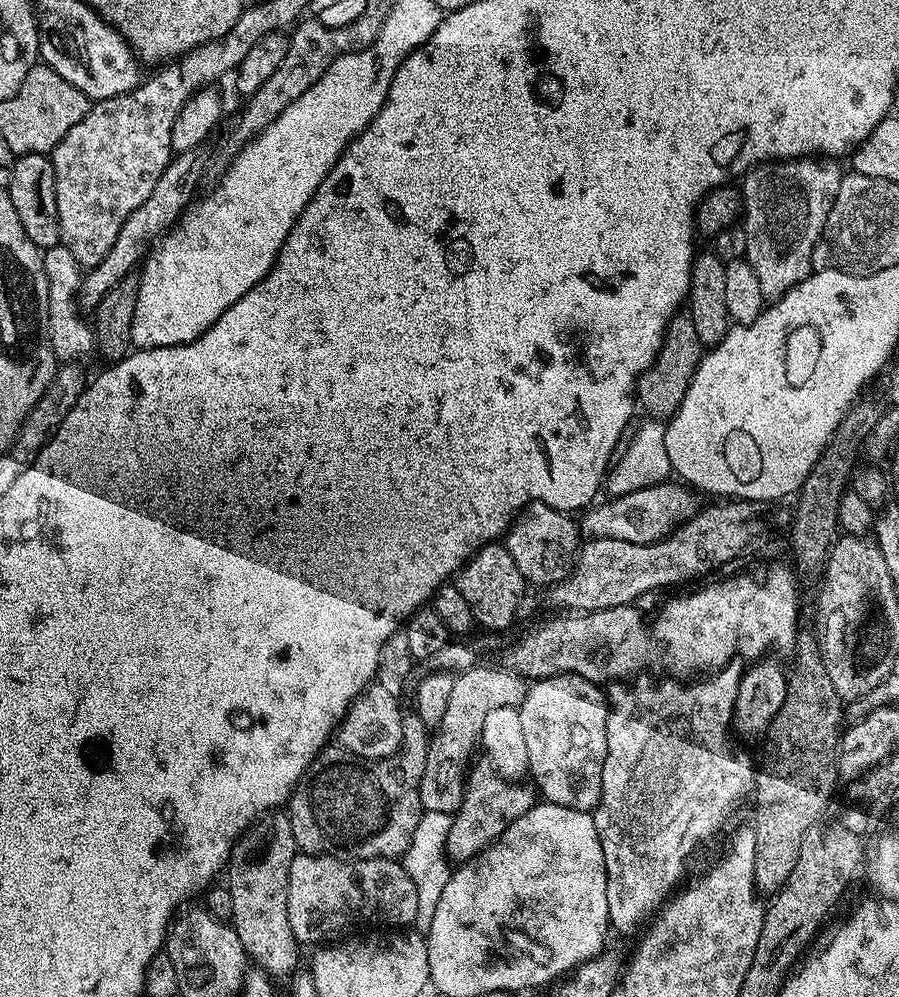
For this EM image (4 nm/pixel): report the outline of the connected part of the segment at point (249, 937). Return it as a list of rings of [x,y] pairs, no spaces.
[[[273,810],[259,817],[233,844],[226,868],[226,887],[234,902],[230,923],[248,953],[249,961],[256,963],[257,960],[263,971],[277,977],[295,973],[302,952],[301,945],[294,938],[294,930],[290,930],[290,914],[286,914],[288,871],[290,862],[294,862],[297,855],[290,818],[283,811]]]

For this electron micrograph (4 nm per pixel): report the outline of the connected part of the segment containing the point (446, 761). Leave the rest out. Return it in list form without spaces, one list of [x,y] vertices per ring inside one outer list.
[[[475,666],[456,676],[446,711],[431,733],[426,754],[426,770],[420,775],[420,807],[424,812],[456,813],[464,797],[464,782],[473,763],[472,755],[480,748],[482,725],[490,710],[498,706],[519,706],[528,693],[529,681],[511,670]]]

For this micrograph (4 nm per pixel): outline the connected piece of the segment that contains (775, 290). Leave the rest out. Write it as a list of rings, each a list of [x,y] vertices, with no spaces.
[[[797,158],[794,160],[777,160],[758,164],[748,169],[743,177],[742,195],[744,210],[742,227],[746,234],[744,255],[748,265],[758,277],[758,286],[769,301],[779,300],[795,284],[812,275],[812,255],[814,246],[826,226],[826,218],[832,209],[834,198],[838,194],[842,169],[832,158]]]

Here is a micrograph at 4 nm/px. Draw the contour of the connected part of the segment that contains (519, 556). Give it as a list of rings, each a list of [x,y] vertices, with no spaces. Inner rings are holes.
[[[533,500],[531,504],[524,505],[519,515],[508,525],[502,543],[510,558],[514,558],[518,574],[522,574],[529,585],[551,586],[568,574],[578,551],[578,524],[571,515],[546,506],[541,500]]]

